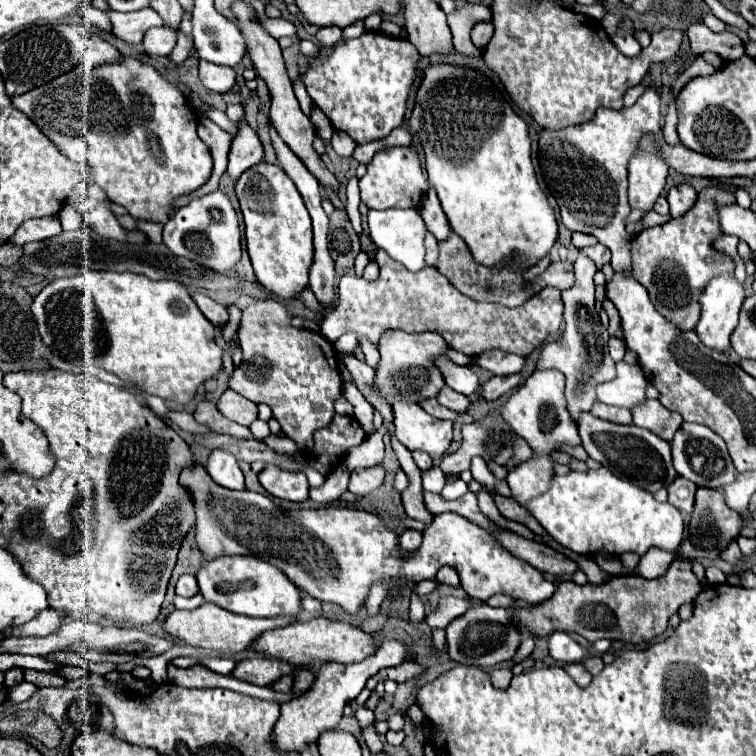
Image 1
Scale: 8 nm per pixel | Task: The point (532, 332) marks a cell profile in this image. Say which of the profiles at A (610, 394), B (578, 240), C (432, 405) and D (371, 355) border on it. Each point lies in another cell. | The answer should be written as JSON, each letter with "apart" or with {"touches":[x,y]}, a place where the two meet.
{"A":"apart","B":"apart","C":"apart","D":{"touches":[369,343]}}

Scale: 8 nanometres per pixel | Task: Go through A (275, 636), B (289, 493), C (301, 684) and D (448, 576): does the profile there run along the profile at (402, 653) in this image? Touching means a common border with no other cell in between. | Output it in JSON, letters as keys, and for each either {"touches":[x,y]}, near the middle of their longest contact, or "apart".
{"A":{"touches":[348,663]},"B":"apart","C":{"touches":[312,683]},"D":"apart"}

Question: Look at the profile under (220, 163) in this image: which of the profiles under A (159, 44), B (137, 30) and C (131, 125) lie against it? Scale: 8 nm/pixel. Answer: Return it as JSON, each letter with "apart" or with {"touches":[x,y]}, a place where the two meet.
{"A":"apart","B":"apart","C":{"touches":[211,170]}}

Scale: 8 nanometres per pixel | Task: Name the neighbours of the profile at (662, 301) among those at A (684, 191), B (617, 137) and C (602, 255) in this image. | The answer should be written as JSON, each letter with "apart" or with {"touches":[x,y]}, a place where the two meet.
{"A":{"touches":[688,210]},"B":{"touches":[630,253]},"C":"apart"}

